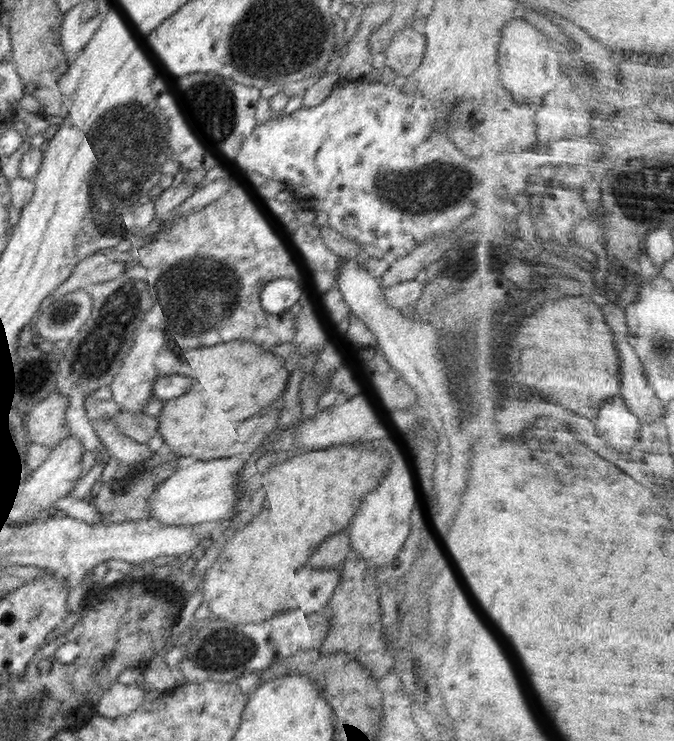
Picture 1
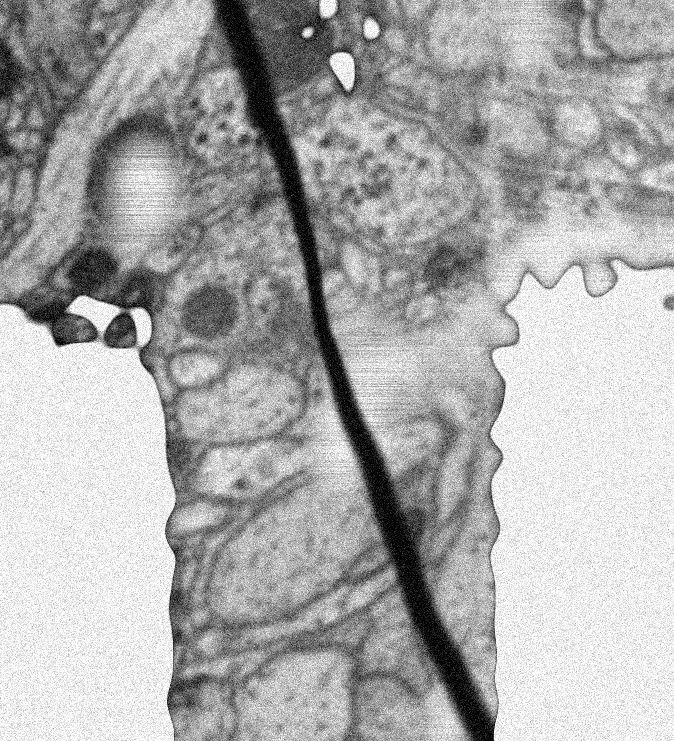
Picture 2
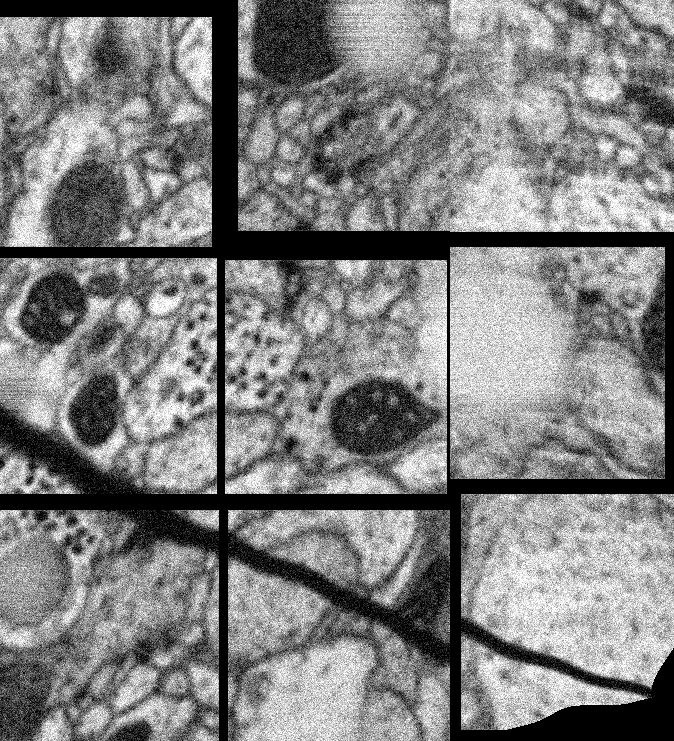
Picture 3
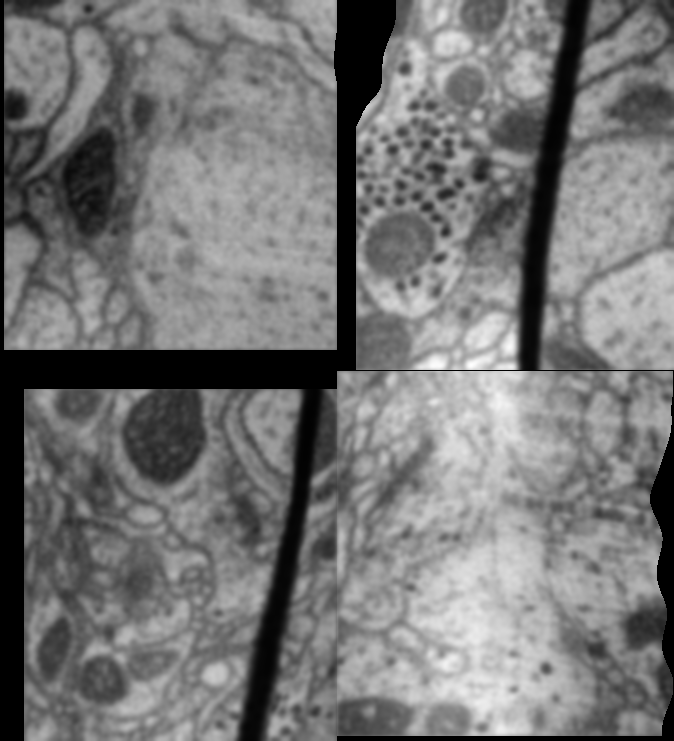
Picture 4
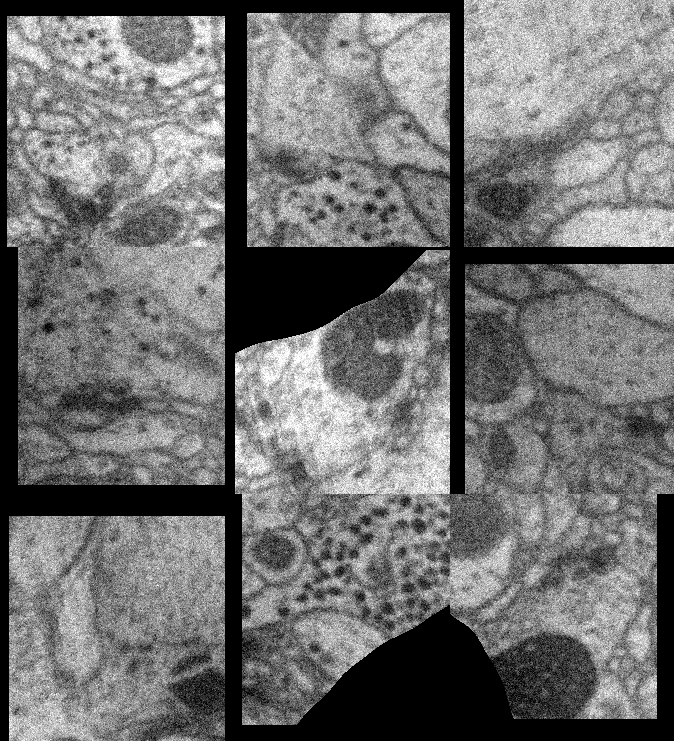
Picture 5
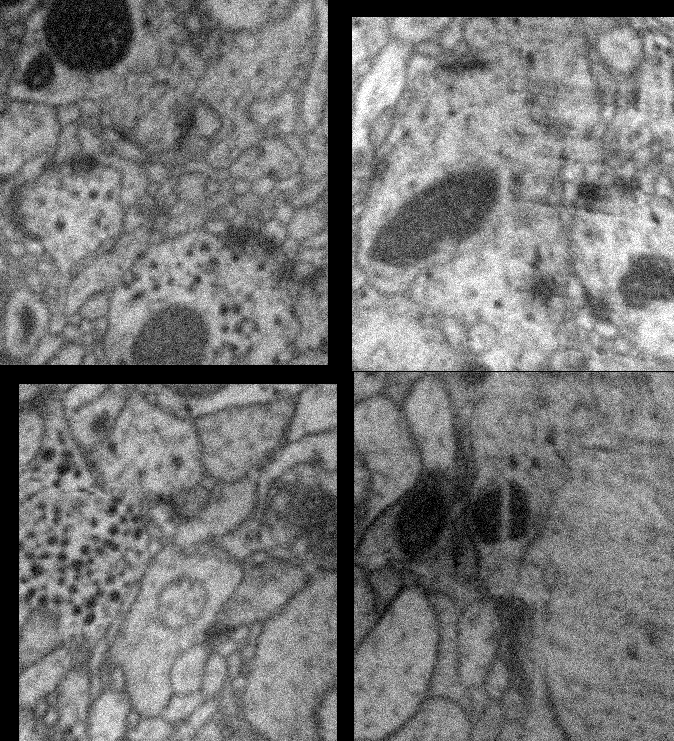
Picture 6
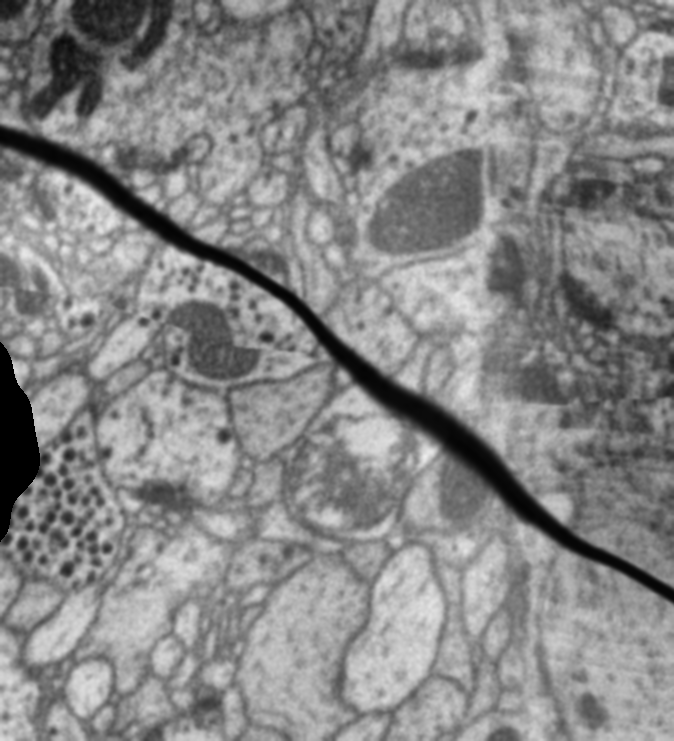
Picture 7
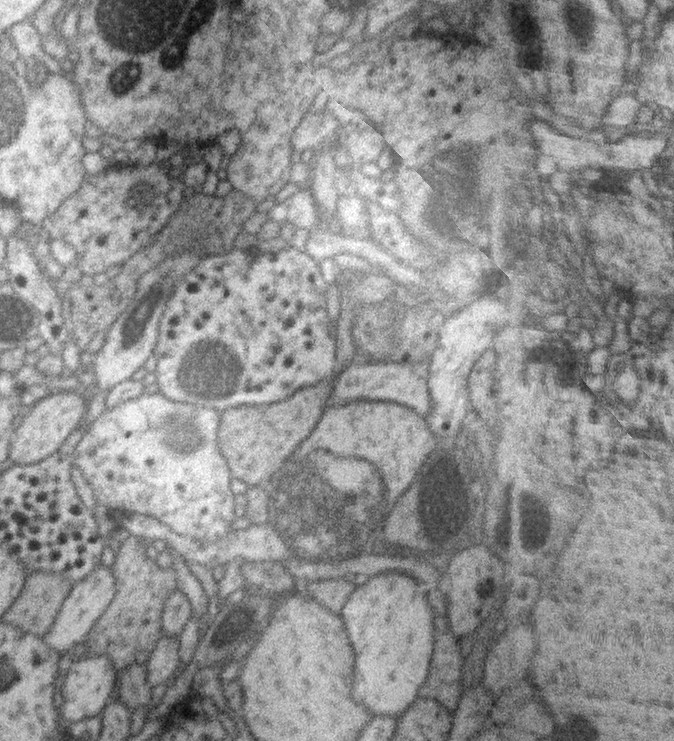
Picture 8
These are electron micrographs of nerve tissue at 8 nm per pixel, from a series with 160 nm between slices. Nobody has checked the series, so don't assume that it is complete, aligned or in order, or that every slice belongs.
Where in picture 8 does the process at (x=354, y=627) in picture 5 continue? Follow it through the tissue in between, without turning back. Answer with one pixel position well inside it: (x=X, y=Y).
(x=52, y=420)

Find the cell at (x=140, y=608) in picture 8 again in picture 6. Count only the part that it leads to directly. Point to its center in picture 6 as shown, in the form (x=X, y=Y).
(x=145, y=649)

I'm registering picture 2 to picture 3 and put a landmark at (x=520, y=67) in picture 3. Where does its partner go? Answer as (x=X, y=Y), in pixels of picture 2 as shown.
(x=506, y=84)

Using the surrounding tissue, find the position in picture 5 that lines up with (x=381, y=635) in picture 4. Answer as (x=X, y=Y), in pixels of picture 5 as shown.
(x=259, y=110)

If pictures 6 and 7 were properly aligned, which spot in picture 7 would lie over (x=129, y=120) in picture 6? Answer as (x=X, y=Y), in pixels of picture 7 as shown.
(x=127, y=150)

